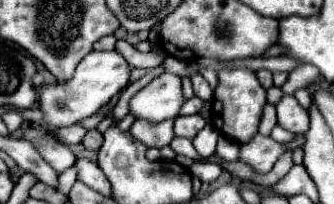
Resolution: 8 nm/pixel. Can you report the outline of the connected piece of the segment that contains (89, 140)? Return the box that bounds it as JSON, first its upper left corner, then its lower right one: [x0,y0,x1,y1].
[83,129,103,149]

